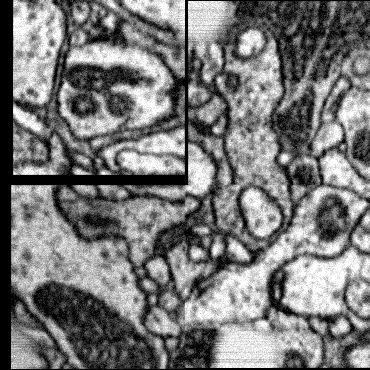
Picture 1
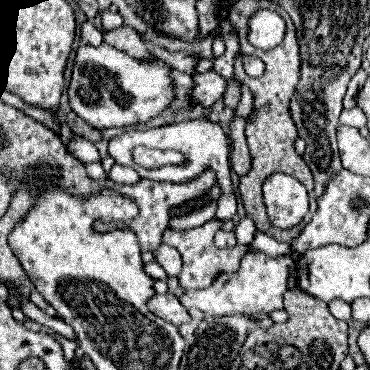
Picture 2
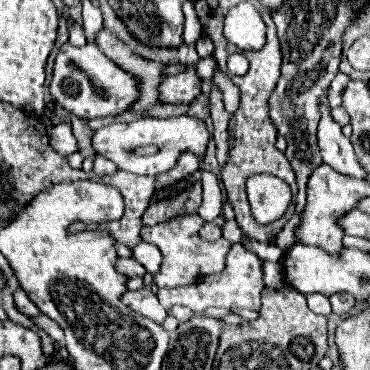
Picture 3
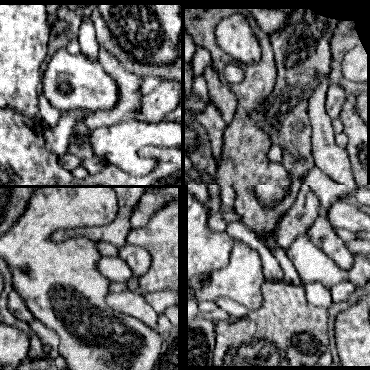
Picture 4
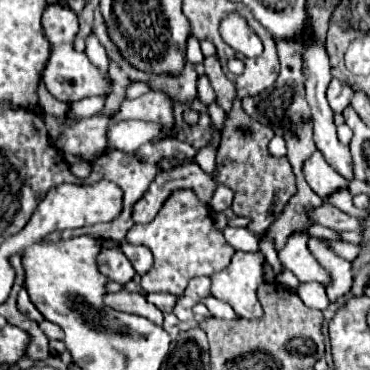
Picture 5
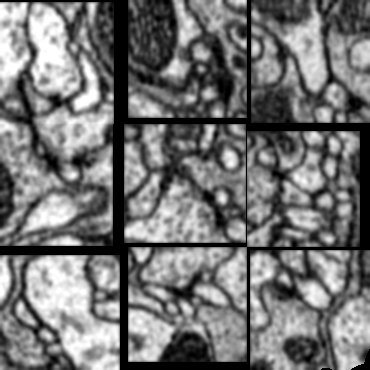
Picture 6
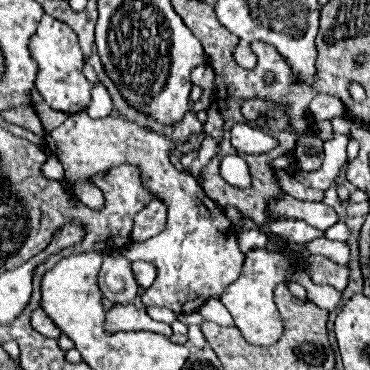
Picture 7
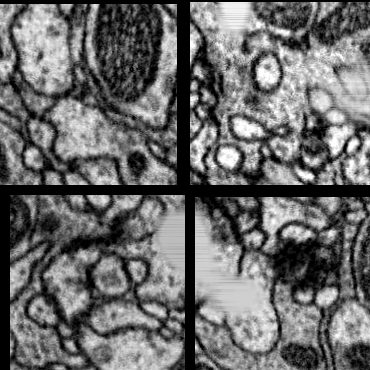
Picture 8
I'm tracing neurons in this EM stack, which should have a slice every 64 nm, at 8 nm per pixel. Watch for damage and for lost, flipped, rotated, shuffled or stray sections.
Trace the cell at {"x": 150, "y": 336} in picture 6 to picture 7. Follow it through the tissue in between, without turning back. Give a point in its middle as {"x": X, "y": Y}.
{"x": 134, "y": 365}

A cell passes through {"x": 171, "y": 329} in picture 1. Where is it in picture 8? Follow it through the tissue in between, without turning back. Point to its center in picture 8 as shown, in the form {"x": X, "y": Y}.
{"x": 112, "y": 315}

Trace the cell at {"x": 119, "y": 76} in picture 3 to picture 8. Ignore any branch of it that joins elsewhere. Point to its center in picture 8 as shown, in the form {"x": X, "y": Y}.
{"x": 42, "y": 36}

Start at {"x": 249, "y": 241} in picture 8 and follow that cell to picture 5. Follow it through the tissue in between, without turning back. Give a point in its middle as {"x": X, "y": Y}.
{"x": 240, "y": 239}

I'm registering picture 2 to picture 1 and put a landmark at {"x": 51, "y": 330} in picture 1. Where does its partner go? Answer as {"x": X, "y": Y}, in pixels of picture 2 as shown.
{"x": 64, "y": 317}

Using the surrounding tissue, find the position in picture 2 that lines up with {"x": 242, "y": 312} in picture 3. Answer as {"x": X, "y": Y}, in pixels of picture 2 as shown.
{"x": 260, "y": 315}

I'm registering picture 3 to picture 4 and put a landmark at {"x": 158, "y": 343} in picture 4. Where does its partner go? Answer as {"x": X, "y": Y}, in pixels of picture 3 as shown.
{"x": 166, "y": 341}

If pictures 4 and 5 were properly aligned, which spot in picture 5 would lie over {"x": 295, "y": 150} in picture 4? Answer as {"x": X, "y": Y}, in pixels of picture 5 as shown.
{"x": 298, "y": 141}

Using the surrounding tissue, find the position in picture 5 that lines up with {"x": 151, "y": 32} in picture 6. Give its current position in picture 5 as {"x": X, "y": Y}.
{"x": 146, "y": 38}

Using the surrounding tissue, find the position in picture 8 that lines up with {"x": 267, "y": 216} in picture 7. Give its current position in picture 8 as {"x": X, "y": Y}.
{"x": 267, "y": 219}

